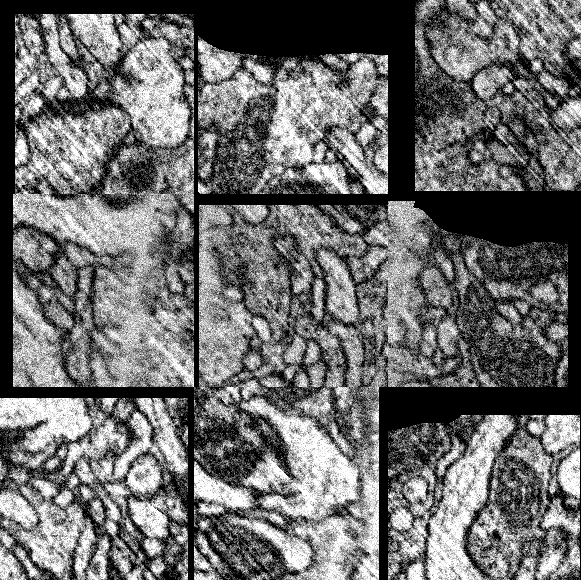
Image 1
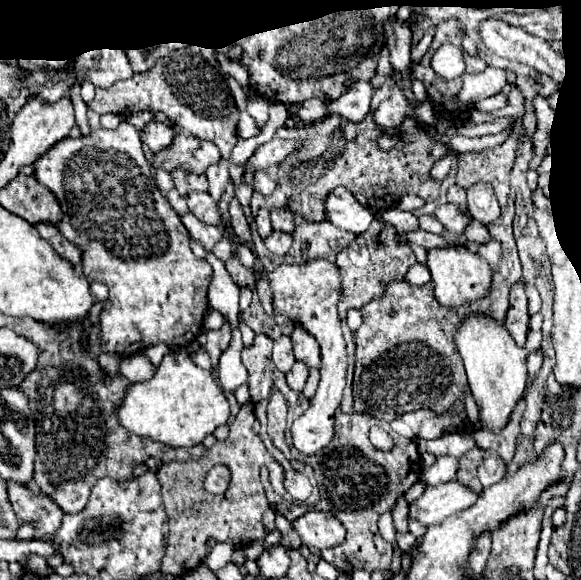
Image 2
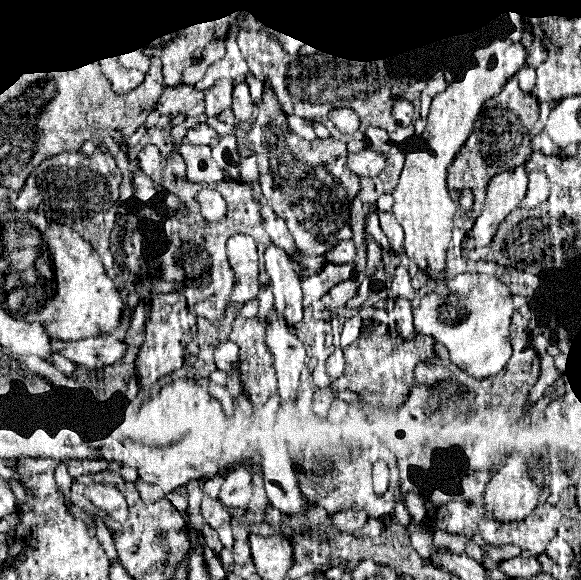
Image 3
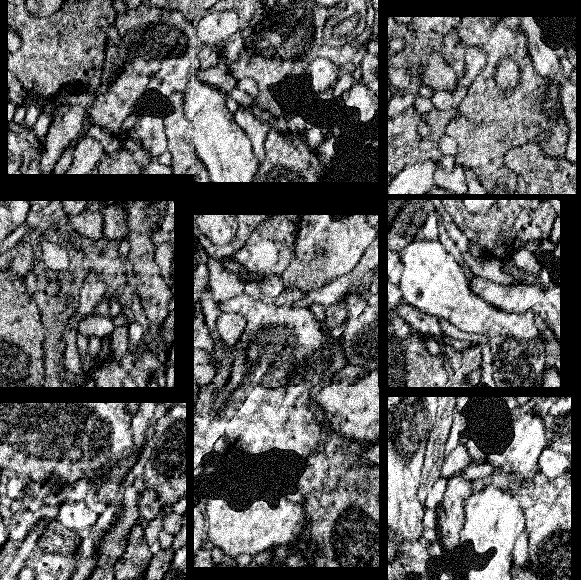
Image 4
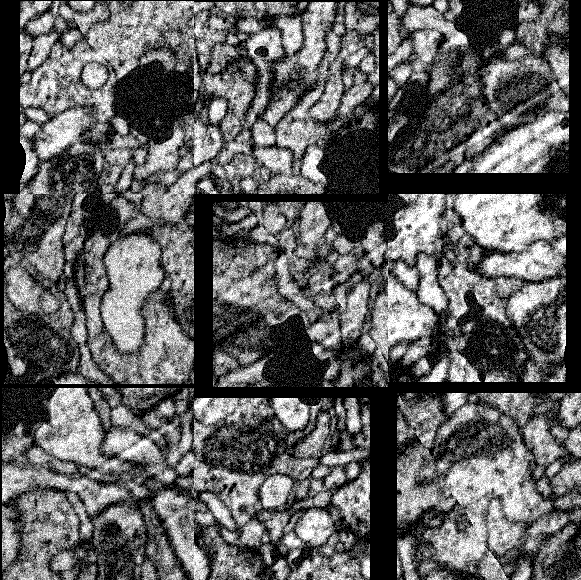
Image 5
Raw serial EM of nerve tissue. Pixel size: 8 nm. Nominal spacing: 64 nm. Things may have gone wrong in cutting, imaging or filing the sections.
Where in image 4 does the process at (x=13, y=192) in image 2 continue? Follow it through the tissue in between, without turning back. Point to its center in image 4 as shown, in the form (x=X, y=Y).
(x=371, y=337)

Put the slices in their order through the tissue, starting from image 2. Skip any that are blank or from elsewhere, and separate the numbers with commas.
2, 4, 5, 1, 3

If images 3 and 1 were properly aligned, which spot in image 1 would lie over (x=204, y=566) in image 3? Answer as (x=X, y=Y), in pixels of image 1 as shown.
(x=120, y=560)

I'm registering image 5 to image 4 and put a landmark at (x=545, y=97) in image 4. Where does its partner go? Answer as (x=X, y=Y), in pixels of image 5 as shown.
(x=186, y=8)

